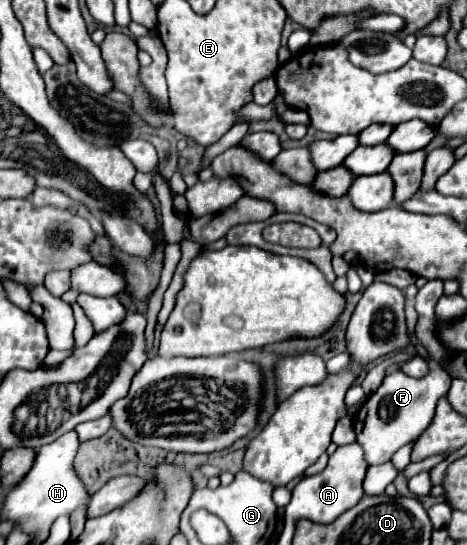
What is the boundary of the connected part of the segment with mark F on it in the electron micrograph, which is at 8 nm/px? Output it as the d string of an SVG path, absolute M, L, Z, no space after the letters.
M410 303L405 307L406 322L408 334L411 344L417 351L417 355L428 360L428 375L414 379L404 375L402 371L394 371L388 373L382 381L382 385L368 397L368 401L364 403L364 407L354 415L354 431L358 437L358 443L362 445L366 459L370 465L380 465L392 459L392 455L404 447L406 443L414 441L416 437L420 437L420 433L430 425L432 417L434 417L434 409L440 397L444 397L450 389L450 375L428 355L426 349L418 343L415 332L413 331L413 323L417 322L418 314L414 306Z

